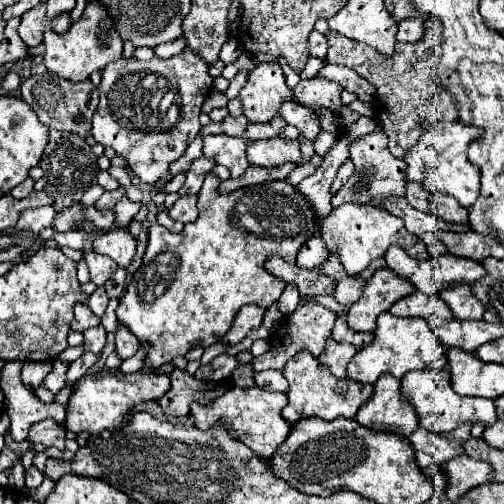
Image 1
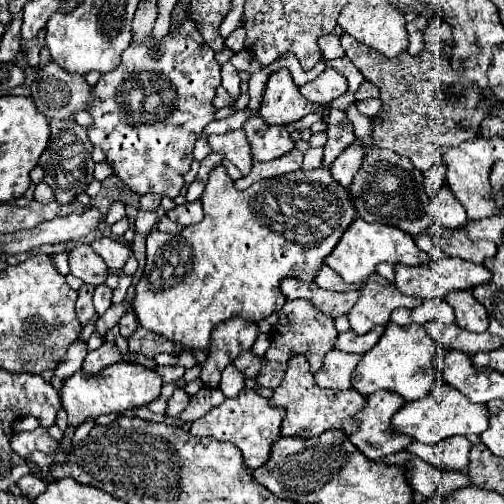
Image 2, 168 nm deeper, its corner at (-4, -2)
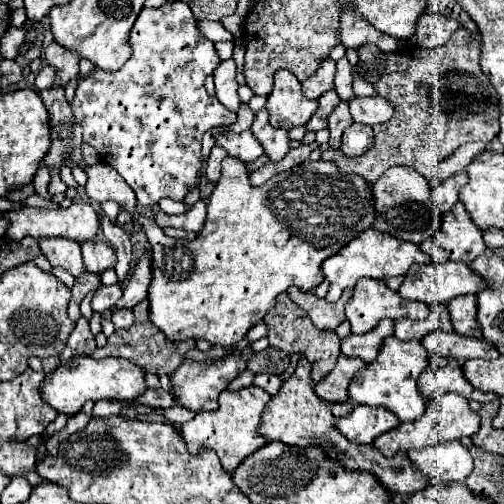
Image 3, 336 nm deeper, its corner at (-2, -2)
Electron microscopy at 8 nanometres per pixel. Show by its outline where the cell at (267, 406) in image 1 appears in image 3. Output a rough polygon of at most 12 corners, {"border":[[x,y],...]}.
{"border":[[220,392],[180,432],[188,450],[216,450],[226,472],[268,440],[258,432],[270,396]]}

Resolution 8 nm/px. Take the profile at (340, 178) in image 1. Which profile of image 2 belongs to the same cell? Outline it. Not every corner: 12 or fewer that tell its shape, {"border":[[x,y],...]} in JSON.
{"border":[[356,138],[332,164],[332,176],[348,188],[362,166],[364,146]]}

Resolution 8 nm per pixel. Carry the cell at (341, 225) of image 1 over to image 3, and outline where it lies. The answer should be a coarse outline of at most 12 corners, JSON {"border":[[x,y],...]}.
{"border":[[368,228],[324,260],[326,300],[358,278],[404,276],[430,258]]}

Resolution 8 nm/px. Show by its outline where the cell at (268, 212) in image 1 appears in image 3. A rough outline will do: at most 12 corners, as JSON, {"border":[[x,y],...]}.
{"border":[[222,160],[194,240],[144,222],[150,320],[232,346],[372,226],[370,184]]}

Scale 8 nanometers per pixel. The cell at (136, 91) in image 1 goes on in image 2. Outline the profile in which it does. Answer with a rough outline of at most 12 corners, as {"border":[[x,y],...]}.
{"border":[[190,10],[92,86],[90,142],[174,198],[220,64]]}

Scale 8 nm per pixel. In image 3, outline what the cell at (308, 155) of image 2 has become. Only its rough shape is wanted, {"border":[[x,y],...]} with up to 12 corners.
{"border":[[458,28],[432,50],[358,46],[360,74],[394,104],[360,158],[426,180],[464,142],[492,142],[500,108],[480,46]]}

